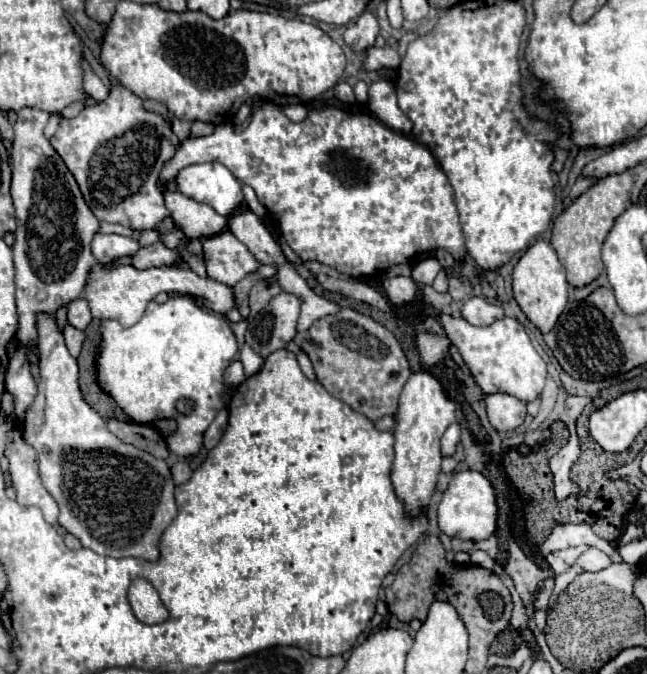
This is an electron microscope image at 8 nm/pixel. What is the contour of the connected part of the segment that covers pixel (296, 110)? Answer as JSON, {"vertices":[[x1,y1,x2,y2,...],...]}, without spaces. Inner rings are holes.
{"vertices":[[303,105,283,106,281,110,283,110,283,114,285,114,287,118,291,118,293,122,301,122,301,120,307,116,307,108]]}

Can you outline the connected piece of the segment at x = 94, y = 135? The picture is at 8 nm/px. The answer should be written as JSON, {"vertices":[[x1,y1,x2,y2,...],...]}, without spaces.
{"vertices":[[113,82,109,86,109,96,103,102,83,108,75,118,63,118,49,142,63,158,69,172,75,176,83,198,87,200,97,220,125,224,135,230,155,230,159,222,171,216,169,208,165,206,165,194,163,186,159,184,159,174,163,164,167,164,167,160,175,156,179,138,163,116,153,110,147,110,143,100,131,90,123,88,123,84]]}

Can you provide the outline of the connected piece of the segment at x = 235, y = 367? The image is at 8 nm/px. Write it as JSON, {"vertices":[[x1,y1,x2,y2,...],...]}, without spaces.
{"vertices":[[239,360,231,362,231,366,225,370,225,382,237,386,237,384,241,384,243,380,245,380,245,376,243,376,243,366,241,366,241,362,239,362]]}

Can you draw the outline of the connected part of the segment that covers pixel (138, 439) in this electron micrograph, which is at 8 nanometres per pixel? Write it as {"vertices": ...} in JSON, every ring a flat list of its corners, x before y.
{"vertices":[[109,418,107,428,125,444,131,444,139,450,145,450,153,454,155,458,165,460,169,456,169,448,165,443,164,437,159,431,150,424,137,424,137,422,123,422]]}

